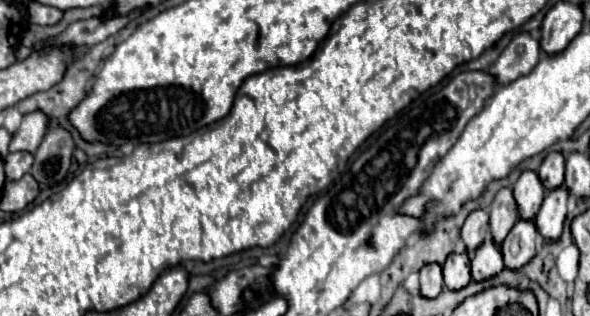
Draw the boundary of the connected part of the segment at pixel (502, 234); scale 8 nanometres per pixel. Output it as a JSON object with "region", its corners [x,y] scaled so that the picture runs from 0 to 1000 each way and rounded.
{"region":[[[847,595],[837,620],[837,639],[827,658],[827,671],[831,671],[834,753],[844,772],[851,772],[851,759],[858,753],[858,741],[878,696],[878,646],[868,620],[868,595]]]}

